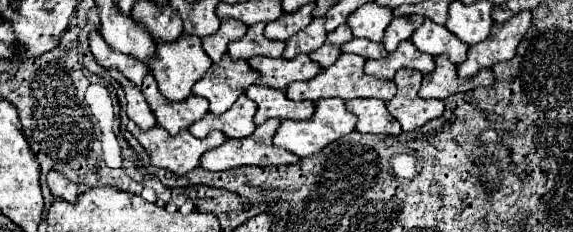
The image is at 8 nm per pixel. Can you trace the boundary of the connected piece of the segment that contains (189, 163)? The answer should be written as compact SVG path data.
M132 120L128 122L128 130L148 152L152 166L170 170L176 176L184 176L186 172L198 168L200 156L226 140L222 132L210 132L206 138L194 138L188 130L182 130L180 134L170 136L160 126L142 132Z

